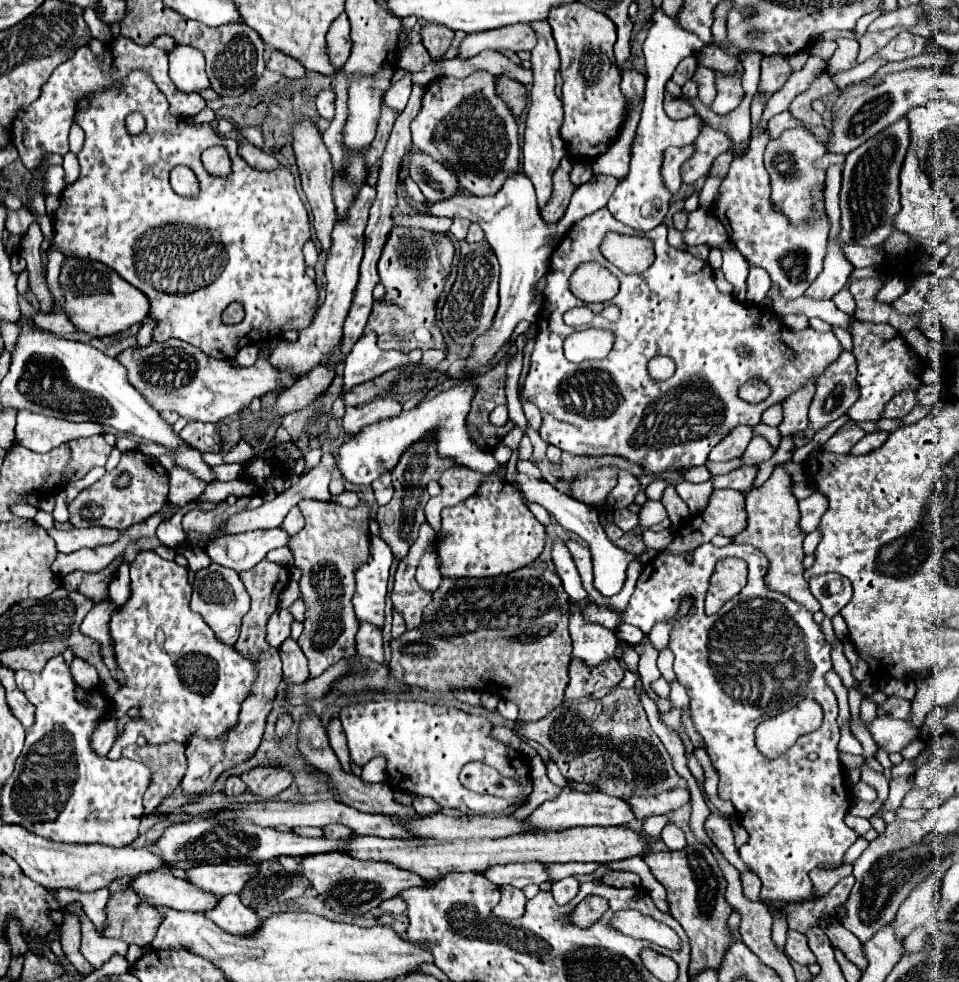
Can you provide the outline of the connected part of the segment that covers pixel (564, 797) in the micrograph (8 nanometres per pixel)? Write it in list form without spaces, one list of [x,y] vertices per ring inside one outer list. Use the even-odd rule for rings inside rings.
[[[555,763],[547,765],[547,775],[555,785],[561,787],[561,793],[557,799],[545,801],[543,805],[539,805],[533,811],[533,815],[525,819],[525,821],[531,821],[531,825],[535,825],[535,831],[563,831],[567,827],[587,827],[587,825],[603,825],[603,827],[627,825],[631,819],[635,819],[631,809],[627,809],[627,805],[623,805],[619,797],[611,797],[605,793],[583,793],[583,791],[571,789],[569,779],[555,767]]]

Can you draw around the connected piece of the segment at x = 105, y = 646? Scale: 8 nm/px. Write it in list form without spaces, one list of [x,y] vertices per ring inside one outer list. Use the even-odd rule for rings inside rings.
[[[111,601],[111,603],[97,603],[89,613],[87,617],[83,619],[81,623],[81,633],[83,635],[89,635],[91,639],[95,639],[101,647],[101,651],[105,653],[103,659],[107,661],[107,667],[111,671],[111,677],[119,683],[117,679],[117,673],[115,673],[115,657],[113,657],[113,647],[111,647],[111,633],[109,633],[109,619],[111,619],[111,613],[117,609],[117,605]]]

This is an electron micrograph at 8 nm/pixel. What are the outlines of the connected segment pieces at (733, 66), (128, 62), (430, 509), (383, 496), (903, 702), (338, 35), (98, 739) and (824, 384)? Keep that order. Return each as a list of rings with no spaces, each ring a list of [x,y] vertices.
[[[709,45],[707,49],[701,49],[699,61],[701,61],[701,65],[711,67],[713,71],[721,71],[725,75],[733,75],[735,71],[739,71],[739,65],[741,65],[737,57],[731,57],[729,53],[719,49],[717,45]]]
[[[115,37],[111,43],[107,43],[103,59],[97,61],[97,57],[91,53],[89,45],[85,45],[85,47],[79,47],[67,63],[63,63],[63,65],[59,65],[59,69],[55,69],[55,77],[51,77],[47,81],[41,97],[35,103],[21,107],[17,111],[17,117],[11,123],[11,143],[17,147],[21,163],[29,171],[35,171],[47,155],[53,155],[53,153],[65,155],[69,151],[67,137],[69,137],[69,127],[73,123],[75,101],[81,95],[85,95],[87,91],[95,91],[95,89],[101,89],[103,85],[111,85],[111,81],[119,81],[121,73],[129,73],[131,69],[147,69],[151,73],[153,81],[159,85],[159,89],[167,97],[167,101],[171,105],[171,113],[175,113],[175,117],[197,115],[205,107],[203,101],[199,99],[199,95],[181,93],[171,83],[169,73],[167,73],[167,53],[163,49],[157,49],[153,45],[141,47],[141,45],[135,45],[127,37]]]
[[[453,465],[439,477],[437,483],[441,487],[441,493],[431,497],[425,507],[426,520],[433,527],[437,537],[441,531],[439,513],[442,512],[443,507],[455,506],[459,502],[465,501],[469,495],[473,495],[475,489],[479,487],[479,479],[481,479],[481,475],[459,465]]]
[[[385,473],[383,477],[379,477],[379,481],[371,483],[373,491],[375,491],[375,499],[379,505],[387,505],[393,497],[393,485],[391,485],[391,475]]]
[[[889,697],[881,707],[877,707],[877,713],[895,717],[895,719],[907,719],[909,715],[909,701],[903,697]]]
[[[341,13],[329,33],[327,33],[327,49],[329,49],[329,59],[331,63],[339,69],[345,65],[349,53],[351,53],[351,37],[349,37],[349,19],[345,13]]]
[[[107,717],[103,719],[97,729],[93,731],[91,735],[91,749],[97,753],[97,755],[107,755],[115,737],[117,737],[117,729],[115,729],[115,723],[117,719],[115,717]]]
[[[843,351],[839,361],[835,361],[835,365],[831,365],[831,369],[827,369],[827,373],[823,373],[823,377],[819,377],[819,385],[817,385],[817,393],[809,405],[809,425],[803,433],[799,433],[795,437],[795,447],[803,447],[805,443],[809,443],[813,439],[813,435],[817,431],[821,431],[823,427],[827,427],[831,421],[839,419],[841,415],[847,413],[847,409],[857,401],[859,397],[859,385],[857,385],[857,365],[855,365],[855,357],[851,351]]]

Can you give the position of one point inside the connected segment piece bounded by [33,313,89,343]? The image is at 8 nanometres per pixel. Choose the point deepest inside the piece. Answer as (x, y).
(57, 323)

